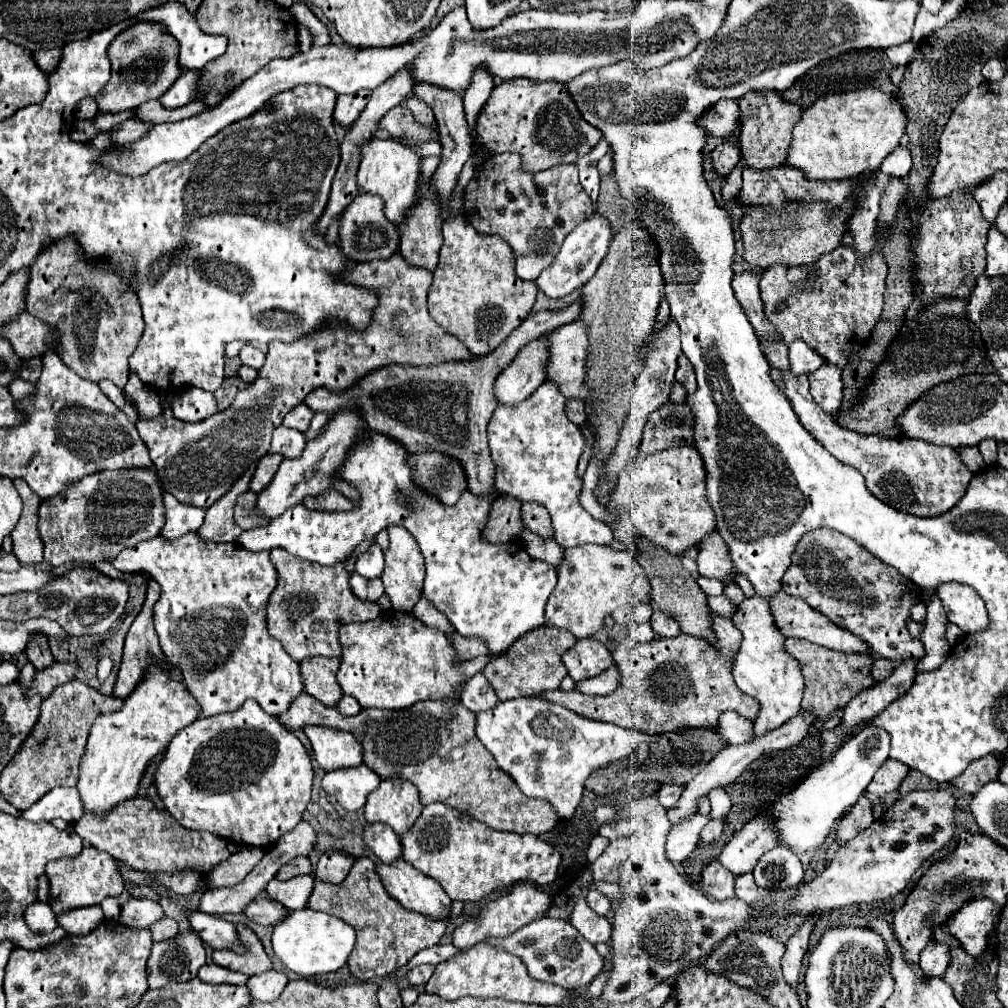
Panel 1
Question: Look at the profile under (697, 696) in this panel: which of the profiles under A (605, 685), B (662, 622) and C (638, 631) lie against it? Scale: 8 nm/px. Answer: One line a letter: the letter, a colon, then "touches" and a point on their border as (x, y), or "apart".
A: touches (602, 695)
B: touches (668, 637)
C: touches (638, 641)

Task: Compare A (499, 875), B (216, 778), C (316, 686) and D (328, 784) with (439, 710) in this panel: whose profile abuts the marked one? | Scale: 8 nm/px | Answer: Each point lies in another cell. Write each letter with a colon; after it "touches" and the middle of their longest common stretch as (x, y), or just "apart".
A: touches (479, 819)
B: touches (283, 724)
C: touches (319, 701)
D: touches (372, 769)

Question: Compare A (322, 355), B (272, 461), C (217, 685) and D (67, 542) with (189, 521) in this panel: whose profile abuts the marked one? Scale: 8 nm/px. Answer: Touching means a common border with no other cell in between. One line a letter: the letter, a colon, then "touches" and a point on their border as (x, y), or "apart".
A: touches (184, 503)
B: apart
C: touches (178, 537)
D: touches (165, 513)

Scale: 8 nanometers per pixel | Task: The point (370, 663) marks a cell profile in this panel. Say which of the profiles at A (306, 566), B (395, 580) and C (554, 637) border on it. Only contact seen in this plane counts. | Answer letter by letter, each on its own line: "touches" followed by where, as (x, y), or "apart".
A: touches (350, 623)
B: touches (401, 610)
C: touches (486, 663)

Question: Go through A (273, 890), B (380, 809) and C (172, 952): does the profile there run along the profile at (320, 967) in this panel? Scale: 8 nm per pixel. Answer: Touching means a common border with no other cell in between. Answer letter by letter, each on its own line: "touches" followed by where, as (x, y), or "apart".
A: touches (298, 909)
B: apart
C: apart

